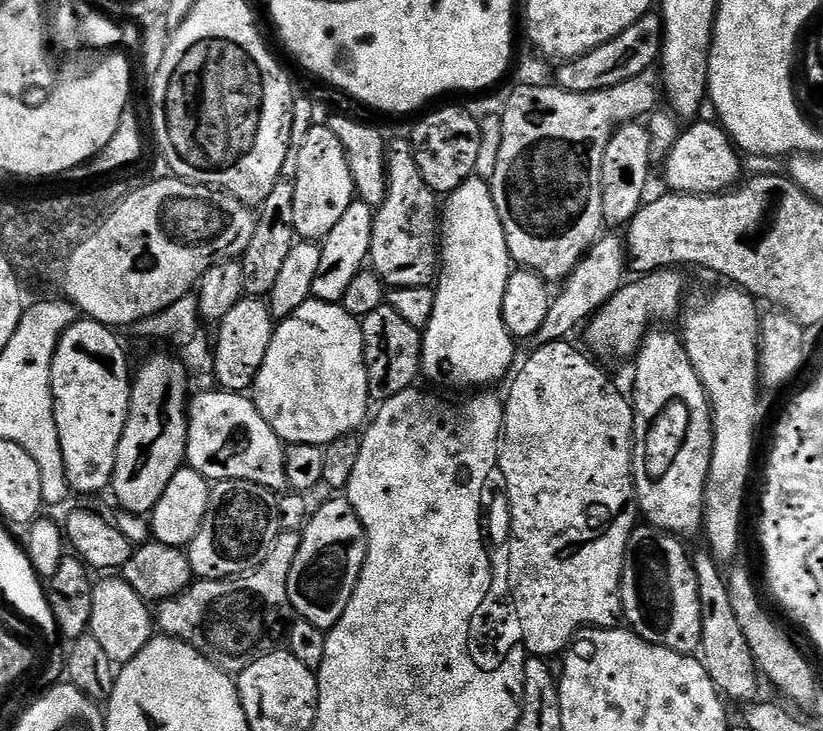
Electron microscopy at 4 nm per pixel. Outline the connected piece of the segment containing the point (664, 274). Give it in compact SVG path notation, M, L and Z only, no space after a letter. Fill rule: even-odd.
M661 270L641 275L636 278L633 284L632 281L625 283L624 287L618 290L618 294L614 294L614 298L610 298L610 302L603 304L599 312L587 321L589 348L587 348L587 351L596 358L601 358L600 356L617 356L618 359L624 360L627 356L629 358L635 357L642 347L644 337L648 335L653 326L659 325L656 324L659 320L672 320L675 316L677 319L681 315L682 303L680 304L680 299L684 296L684 280L676 272L679 271Z

